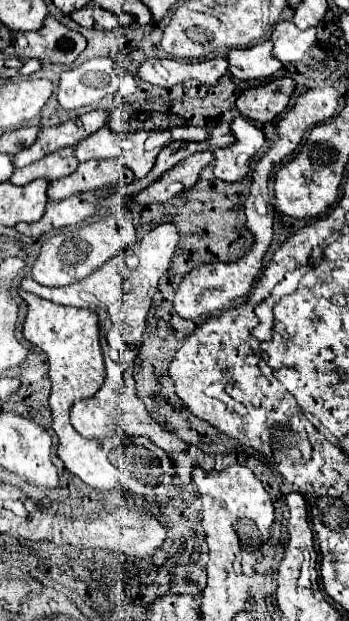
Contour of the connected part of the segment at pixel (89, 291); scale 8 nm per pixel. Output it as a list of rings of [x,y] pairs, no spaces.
[[[163,223],[149,231],[141,243],[135,243],[129,249],[123,249],[115,259],[109,259],[101,269],[91,273],[89,277],[81,279],[69,287],[43,287],[31,277],[21,281],[21,289],[49,299],[59,305],[73,305],[73,307],[87,307],[99,315],[99,331],[101,331],[101,349],[103,361],[107,369],[107,377],[103,387],[91,399],[75,401],[71,407],[71,425],[77,429],[79,435],[87,439],[105,439],[115,433],[125,433],[127,437],[143,435],[151,439],[157,447],[161,447],[173,461],[175,471],[183,483],[191,483],[191,473],[195,469],[193,451],[191,447],[181,441],[177,435],[165,431],[155,419],[147,413],[143,401],[135,395],[135,359],[141,347],[141,337],[147,329],[147,313],[153,303],[153,295],[157,293],[159,279],[169,271],[173,263],[175,249],[181,241],[181,235],[173,223]]]

